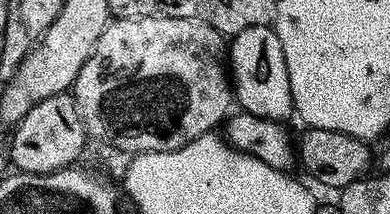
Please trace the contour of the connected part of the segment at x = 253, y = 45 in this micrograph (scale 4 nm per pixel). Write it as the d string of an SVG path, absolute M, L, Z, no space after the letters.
M272 26L246 28L246 32L234 35L230 42L230 81L234 87L235 101L243 113L269 118L278 123L283 123L284 118L293 117L292 89L286 68L286 56L282 56L282 44Z

